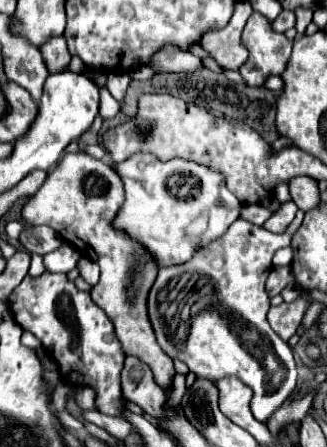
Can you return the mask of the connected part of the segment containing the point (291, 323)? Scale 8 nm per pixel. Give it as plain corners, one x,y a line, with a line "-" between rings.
303,293
291,303
281,303
279,307
271,307
269,325
283,341
287,341
291,335
297,333
307,307
309,307
309,299

